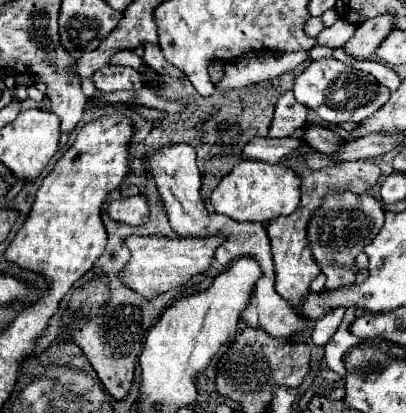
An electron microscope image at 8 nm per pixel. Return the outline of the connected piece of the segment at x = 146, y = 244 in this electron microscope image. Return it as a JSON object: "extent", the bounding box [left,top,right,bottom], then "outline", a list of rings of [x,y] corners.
{"extent":[119,236,223,300],"outline":[[[127,236],[125,246],[131,252],[129,262],[125,268],[119,270],[121,282],[141,294],[143,298],[151,300],[171,288],[187,284],[193,276],[205,274],[213,260],[215,260],[215,250],[223,244],[221,236],[185,236],[185,238],[165,238],[165,236]]]}

